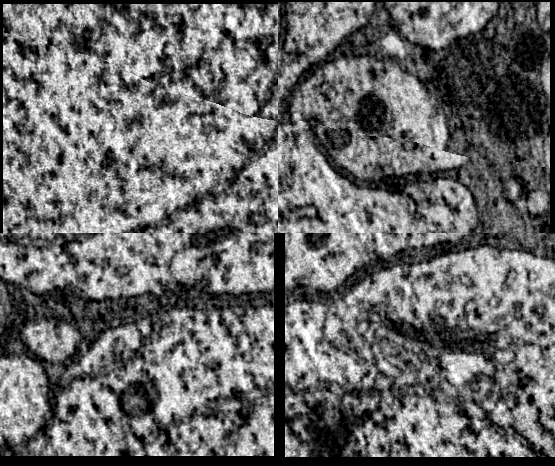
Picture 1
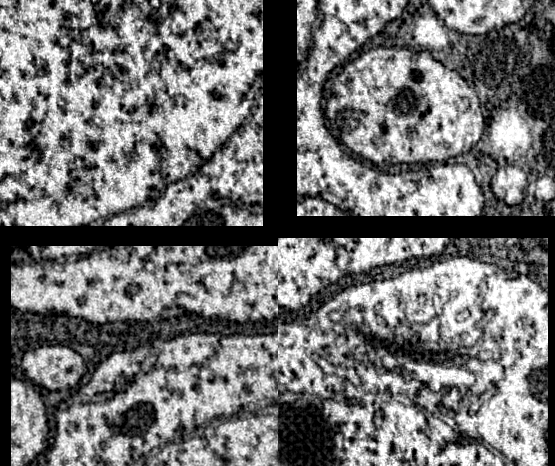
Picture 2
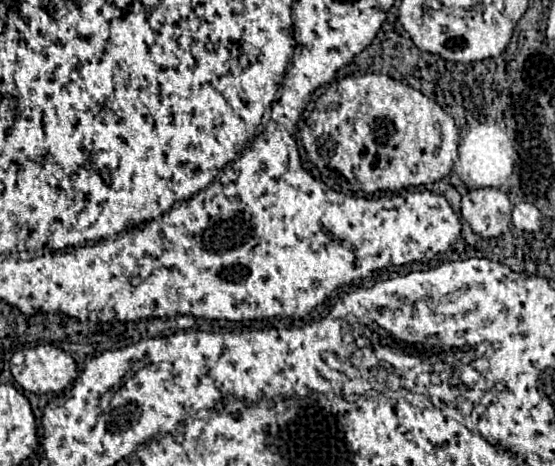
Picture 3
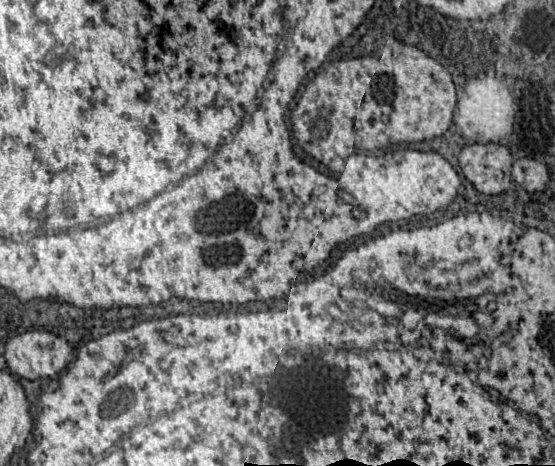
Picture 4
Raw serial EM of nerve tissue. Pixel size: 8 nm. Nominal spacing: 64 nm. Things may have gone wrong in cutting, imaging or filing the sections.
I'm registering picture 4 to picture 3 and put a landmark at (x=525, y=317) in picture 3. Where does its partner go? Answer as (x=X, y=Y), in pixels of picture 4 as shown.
(x=527, y=269)

